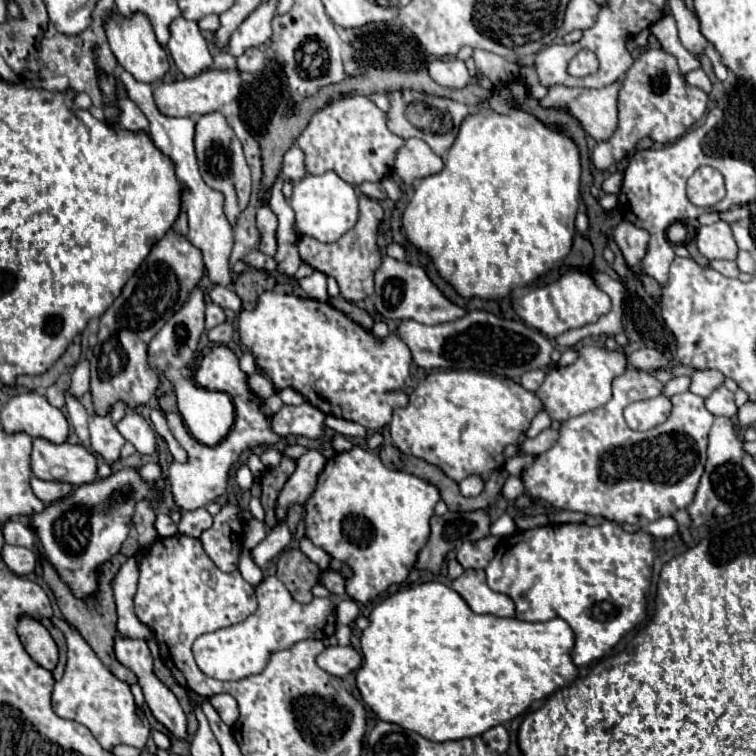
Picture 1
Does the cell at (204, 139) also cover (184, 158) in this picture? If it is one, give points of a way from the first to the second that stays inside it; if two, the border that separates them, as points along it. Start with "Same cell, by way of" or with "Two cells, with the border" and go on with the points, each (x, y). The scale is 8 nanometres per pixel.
Two cells, with the border (195, 119), (194, 147), (200, 175), (208, 187), (220, 191), (224, 196)

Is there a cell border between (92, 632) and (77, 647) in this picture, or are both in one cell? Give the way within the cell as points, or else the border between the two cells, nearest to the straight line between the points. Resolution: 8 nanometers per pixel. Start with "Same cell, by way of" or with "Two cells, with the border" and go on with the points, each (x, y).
Two cells, with the border (63, 618), (73, 628), (78, 630), (82, 639), (92, 647), (92, 651), (96, 653), (98, 659), (120, 681), (125, 681), (131, 686)

